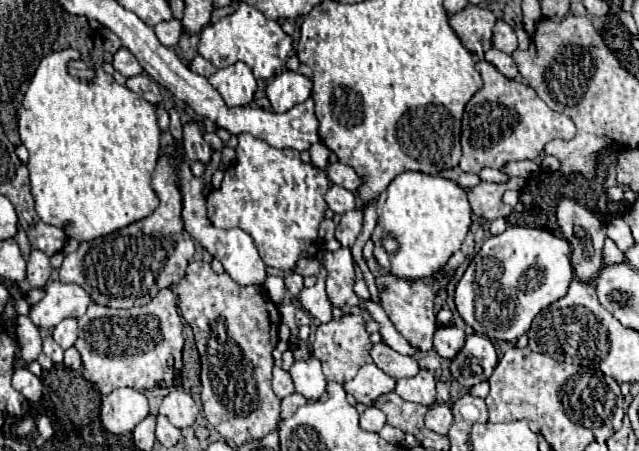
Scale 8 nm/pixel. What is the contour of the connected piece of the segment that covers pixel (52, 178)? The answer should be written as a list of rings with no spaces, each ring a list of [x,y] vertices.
[[[76,49],[56,51],[40,61],[18,113],[20,139],[30,153],[28,171],[36,213],[44,223],[64,229],[68,237],[90,241],[148,217],[158,197],[152,189],[152,171],[160,151],[160,127],[154,105],[118,85],[102,65],[84,59]]]

